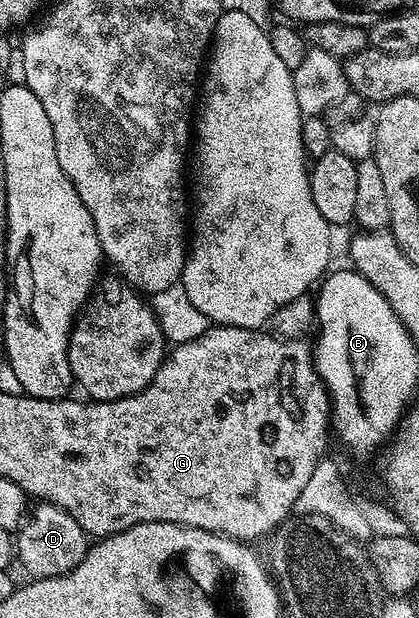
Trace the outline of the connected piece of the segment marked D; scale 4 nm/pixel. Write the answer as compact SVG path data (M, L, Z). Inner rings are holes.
M36 503L17 532L17 560L18 563L19 560L23 563L24 570L28 572L26 575L31 578L53 578L73 570L85 558L88 547L89 537L77 522L77 518L73 518L73 514L61 510L61 506L56 504Z

